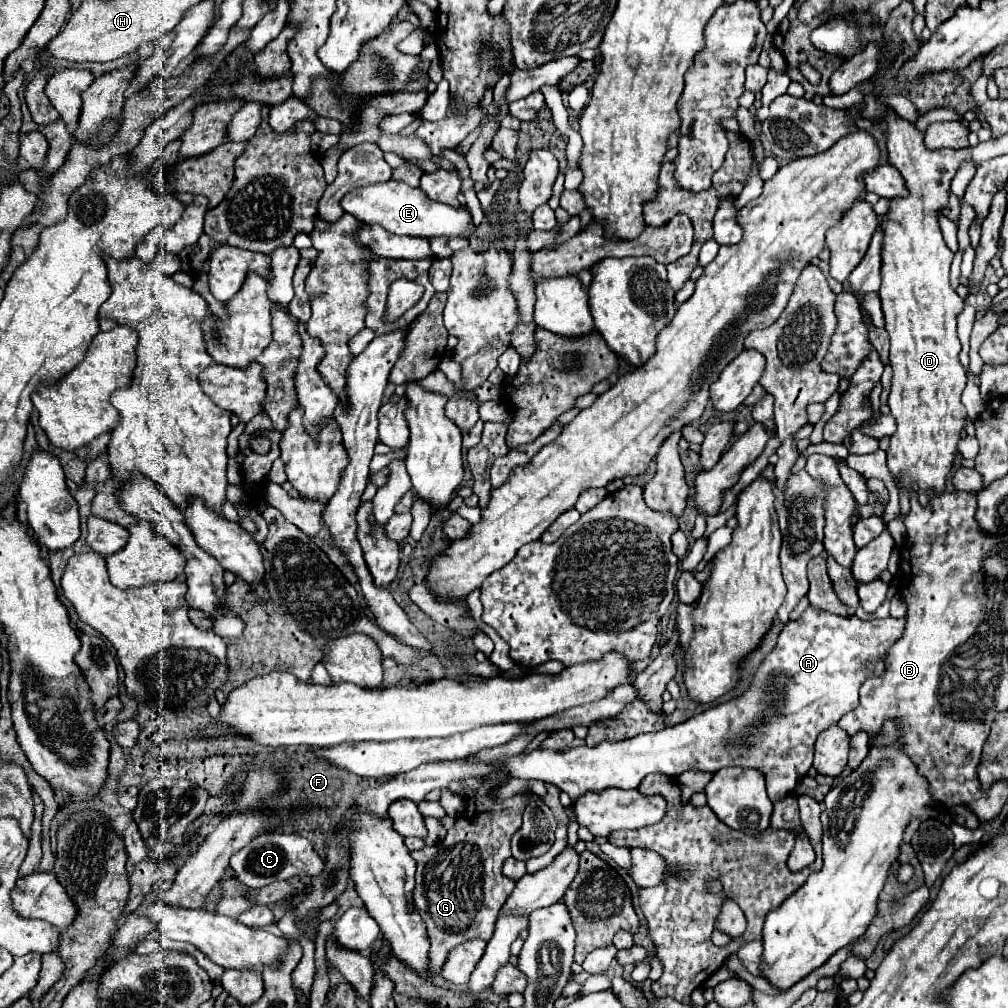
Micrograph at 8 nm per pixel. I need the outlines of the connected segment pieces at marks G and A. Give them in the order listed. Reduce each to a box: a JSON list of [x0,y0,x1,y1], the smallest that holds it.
[[412,778,526,978],[498,608,906,844]]

